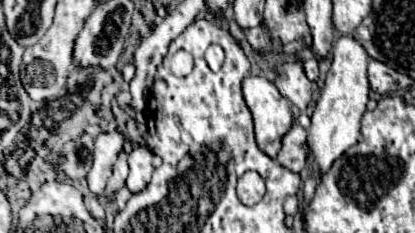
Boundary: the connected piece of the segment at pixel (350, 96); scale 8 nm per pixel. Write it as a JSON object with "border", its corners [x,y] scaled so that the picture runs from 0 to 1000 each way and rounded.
{"border":[[[824,150],[800,219],[800,288],[790,305],[781,382],[771,399],[771,425],[761,433],[757,485],[752,485],[752,536],[742,554],[742,631],[757,657],[761,717],[781,742],[839,631],[858,622],[867,605],[867,511],[882,476],[887,442],[887,227],[872,202],[872,185],[858,159]]]}

